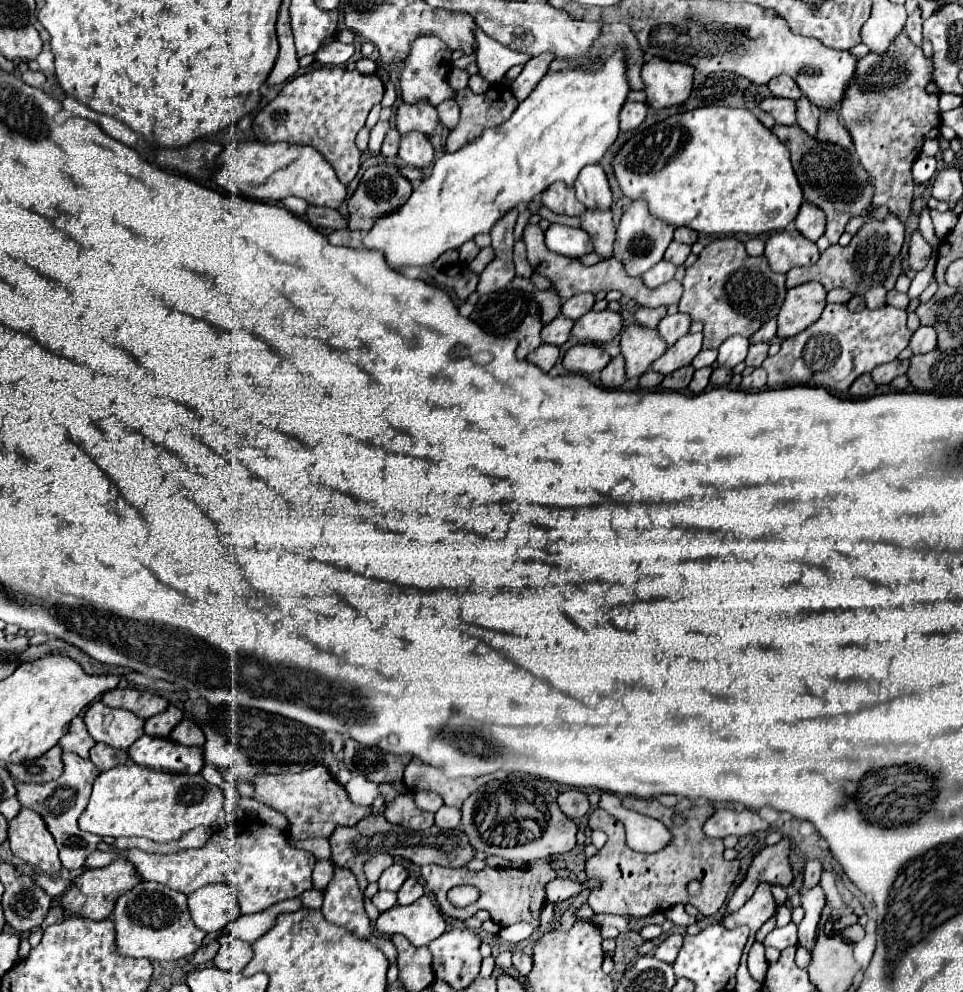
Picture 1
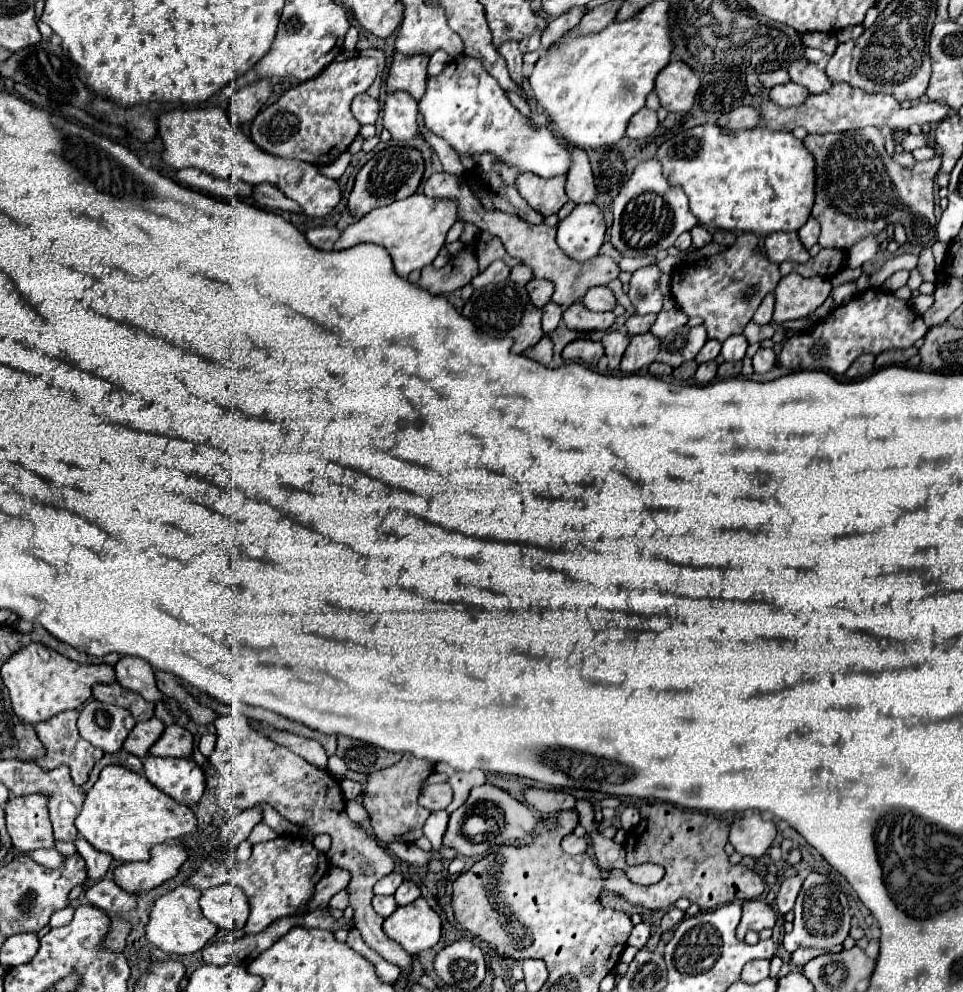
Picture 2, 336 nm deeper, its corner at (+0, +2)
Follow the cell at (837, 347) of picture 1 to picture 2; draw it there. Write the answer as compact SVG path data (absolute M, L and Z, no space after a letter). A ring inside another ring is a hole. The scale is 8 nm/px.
M870 288L858 294L846 306L834 308L824 320L820 320L812 332L800 332L786 340L778 358L780 364L792 370L824 370L832 374L844 374L860 354L880 354L892 348L910 348L916 340L924 338L928 326L912 306L892 292L882 288Z

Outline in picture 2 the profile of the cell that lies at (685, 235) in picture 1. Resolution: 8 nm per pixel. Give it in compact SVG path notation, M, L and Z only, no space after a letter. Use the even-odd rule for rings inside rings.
M700 224L694 226L690 230L690 234L692 234L692 246L694 248L702 248L702 246L706 246L706 244L712 242L712 234L704 226L700 226Z

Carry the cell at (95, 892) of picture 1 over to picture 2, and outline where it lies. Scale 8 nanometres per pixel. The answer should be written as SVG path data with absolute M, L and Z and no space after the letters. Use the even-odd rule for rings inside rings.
M158 844L150 850L148 862L126 862L114 870L114 880L124 890L142 892L160 886L162 882L174 878L180 866L188 858L188 850L184 844Z

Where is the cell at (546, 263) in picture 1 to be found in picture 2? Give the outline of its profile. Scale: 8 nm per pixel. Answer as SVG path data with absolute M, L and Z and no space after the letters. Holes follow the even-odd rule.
M444 172L442 174L432 174L424 184L424 194L430 196L430 198L442 198L442 200L456 202L458 204L458 220L472 222L480 230L486 230L486 232L498 236L510 256L520 258L520 262L524 262L526 266L532 268L534 278L546 278L554 284L552 300L556 304L560 304L562 308L568 308L570 304L580 302L590 288L608 284L610 280L618 278L618 274L620 274L618 264L612 258L606 258L606 256L590 258L590 262L574 262L572 258L566 258L566 254L562 254L562 250L556 244L556 228L550 228L546 224L534 226L534 224L522 222L516 216L510 216L506 212L486 210L480 204L480 200L474 198L468 184L458 180L456 176L450 176L450 174L444 174Z

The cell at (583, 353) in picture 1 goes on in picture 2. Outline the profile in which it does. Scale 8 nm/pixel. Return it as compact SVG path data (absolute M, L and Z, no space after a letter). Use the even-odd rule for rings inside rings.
M574 340L570 342L564 350L562 350L562 358L564 360L578 360L578 362L586 362L586 364L594 364L604 356L604 348L600 342L592 342L592 340Z

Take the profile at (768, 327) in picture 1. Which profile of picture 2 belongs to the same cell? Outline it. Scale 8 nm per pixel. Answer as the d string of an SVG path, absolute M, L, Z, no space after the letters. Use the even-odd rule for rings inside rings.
M768 294L768 296L762 300L760 308L756 310L754 322L756 322L756 324L770 324L770 322L772 322L772 310L774 310L774 294Z

